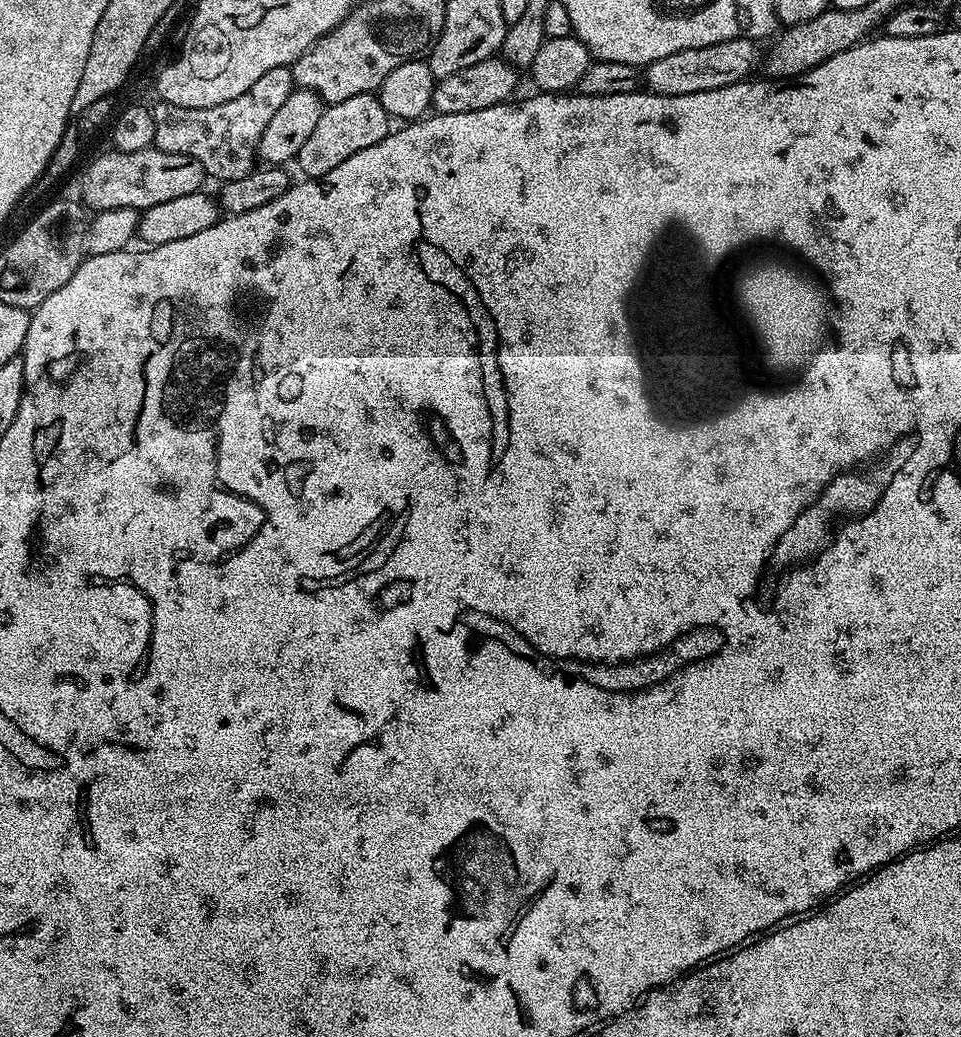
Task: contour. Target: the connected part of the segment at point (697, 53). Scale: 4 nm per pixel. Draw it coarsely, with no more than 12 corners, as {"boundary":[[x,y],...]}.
{"boundary":[[737,38],[666,54],[642,80],[659,96],[739,84],[761,59]]}

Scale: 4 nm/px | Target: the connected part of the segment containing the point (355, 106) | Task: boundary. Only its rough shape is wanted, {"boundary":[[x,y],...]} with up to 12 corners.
{"boundary":[[379,95],[325,107],[296,155],[323,178],[382,142],[390,117]]}

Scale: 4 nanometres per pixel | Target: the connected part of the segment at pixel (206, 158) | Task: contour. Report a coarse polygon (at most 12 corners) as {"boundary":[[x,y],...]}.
{"boundary":[[291,67],[205,108],[151,105],[154,145],[216,182],[246,178]]}

